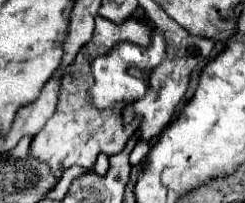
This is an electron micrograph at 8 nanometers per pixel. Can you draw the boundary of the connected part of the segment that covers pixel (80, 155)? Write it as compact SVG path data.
M83 47L77 53L75 61L71 65L67 65L67 69L63 69L57 109L55 109L53 117L47 121L47 125L33 137L33 143L29 147L29 157L47 163L53 171L55 179L59 179L63 169L69 169L71 165L91 169L101 151L105 151L105 155L119 153L139 125L139 121L133 121L131 125L123 127L123 123L121 123L123 105L117 105L115 109L105 109L105 111L91 109L91 105L85 101L89 85L93 85L91 55L89 55L89 49Z

